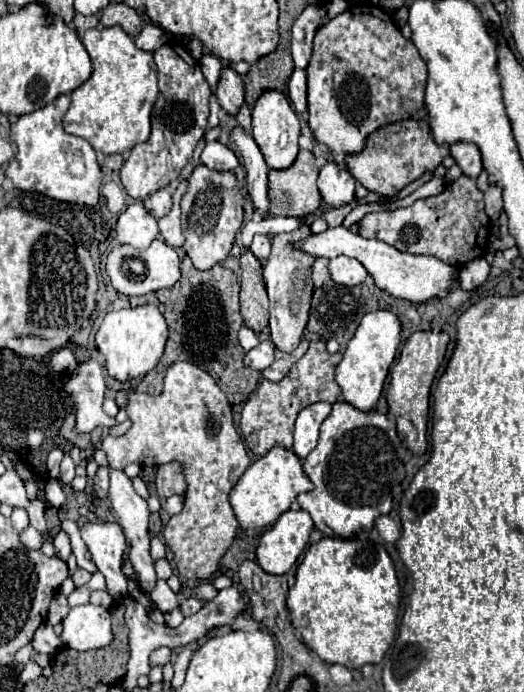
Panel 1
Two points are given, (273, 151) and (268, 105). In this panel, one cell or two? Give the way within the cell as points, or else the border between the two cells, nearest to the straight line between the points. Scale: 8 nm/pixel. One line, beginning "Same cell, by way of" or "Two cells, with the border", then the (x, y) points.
Same cell, by way of (272, 141), (268, 117)

